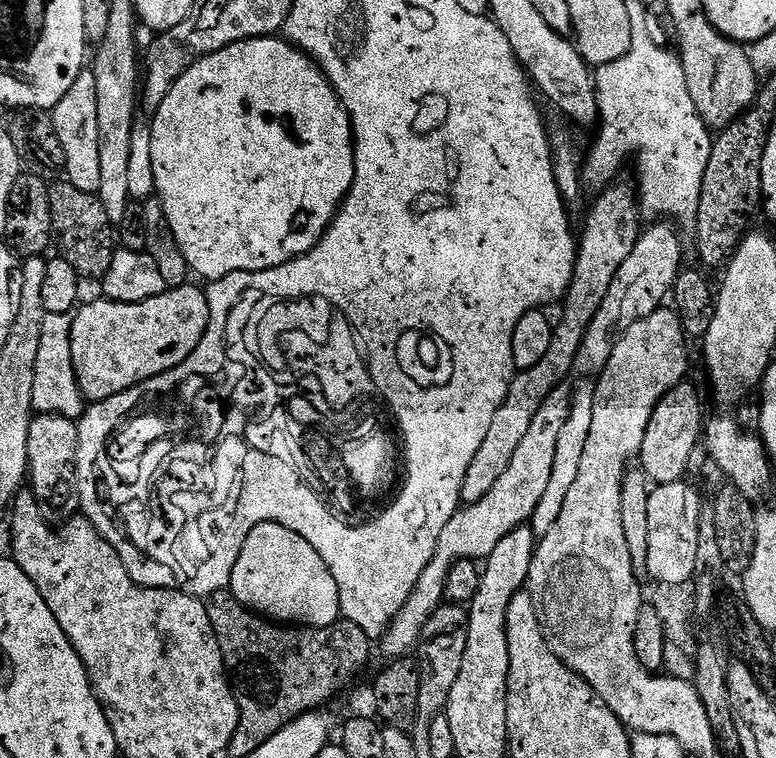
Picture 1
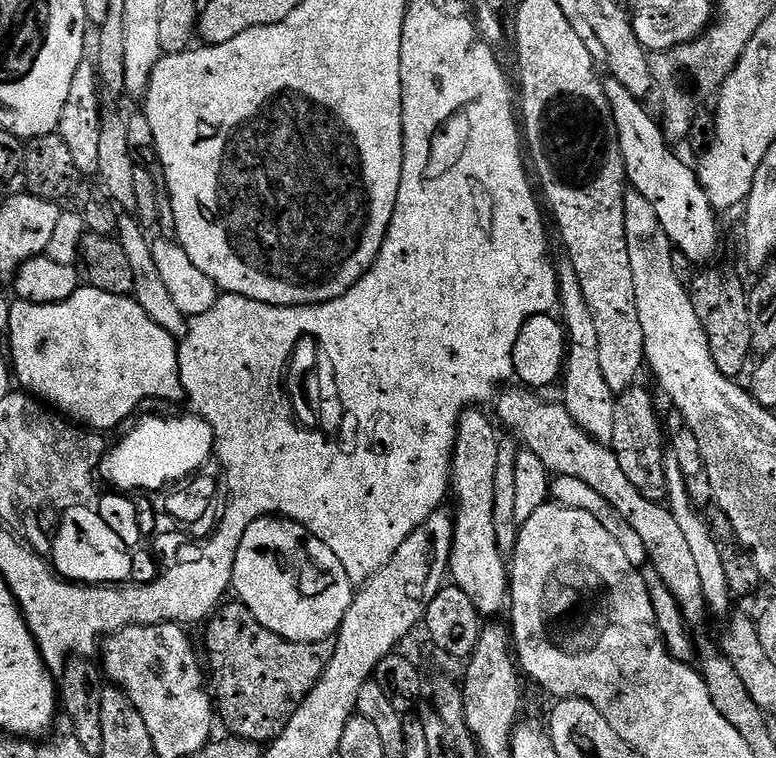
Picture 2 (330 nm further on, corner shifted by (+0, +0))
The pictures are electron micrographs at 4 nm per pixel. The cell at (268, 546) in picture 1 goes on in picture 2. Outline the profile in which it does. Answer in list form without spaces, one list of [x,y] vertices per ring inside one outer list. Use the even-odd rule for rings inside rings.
[[[264,516],[256,520],[242,534],[238,554],[234,562],[232,588],[237,592],[239,603],[245,604],[254,618],[266,630],[294,642],[318,642],[335,637],[340,630],[346,610],[350,610],[354,595],[354,585],[346,574],[342,562],[334,555],[334,550],[326,542],[318,542],[310,530],[293,520],[278,516]]]

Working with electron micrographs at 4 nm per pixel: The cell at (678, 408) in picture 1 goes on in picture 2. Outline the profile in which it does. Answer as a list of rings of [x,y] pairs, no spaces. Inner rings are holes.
[[[640,387],[627,388],[617,395],[614,406],[614,438],[610,447],[622,465],[626,478],[634,482],[635,488],[646,498],[660,502],[668,495],[664,469],[666,428],[662,423],[662,416],[656,413],[655,398]]]

